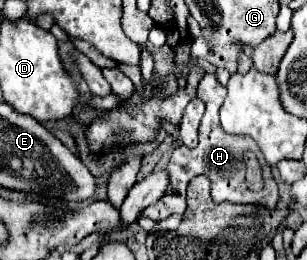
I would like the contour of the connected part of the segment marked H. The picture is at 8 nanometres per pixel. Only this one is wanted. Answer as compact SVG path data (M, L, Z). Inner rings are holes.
M205 74L205 78L199 82L199 90L197 90L197 96L205 102L205 116L201 120L201 126L199 126L199 144L197 148L189 150L189 148L177 148L173 154L171 154L171 160L167 164L167 172L169 172L169 186L165 190L165 196L161 196L155 204L151 204L143 216L159 222L159 220L165 220L173 214L183 214L185 212L185 190L187 190L187 184L191 182L193 176L199 176L199 174L205 174L211 182L211 200L213 202L237 202L237 204L261 204L261 206L267 206L267 208L275 208L277 202L279 202L279 192L277 192L277 182L271 174L271 166L265 162L263 154L259 152L255 140L251 140L249 136L233 136L233 134L227 134L221 124L219 124L219 106L223 104L225 96L229 94L229 90L225 86L219 84L217 76L215 74ZM243 152L255 152L259 156L259 162L263 164L263 174L265 174L265 188L261 192L251 192L247 188L247 182L245 182L245 172L247 172L247 166L245 162L241 160L243 158Z

